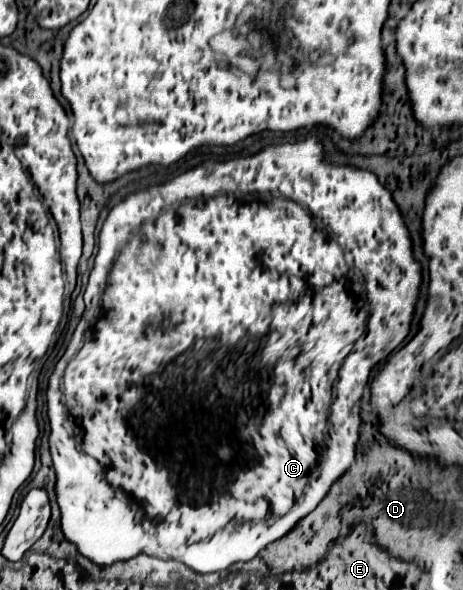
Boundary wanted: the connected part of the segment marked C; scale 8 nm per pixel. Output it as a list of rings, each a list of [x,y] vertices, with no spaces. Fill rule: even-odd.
[[[308,138],[308,140],[302,140],[302,142],[292,142],[292,144],[290,144],[290,142],[288,142],[288,144],[278,144],[278,146],[268,146],[268,148],[264,148],[264,150],[262,150],[262,152],[260,152],[260,154],[254,154],[254,156],[248,156],[248,158],[236,158],[236,160],[228,160],[228,162],[222,162],[222,164],[220,164],[220,162],[206,162],[206,164],[202,164],[202,166],[198,166],[198,168],[192,168],[192,170],[188,170],[188,172],[184,172],[184,174],[180,174],[180,176],[176,176],[176,178],[174,178],[174,180],[170,180],[170,182],[166,182],[166,184],[158,184],[158,186],[152,186],[152,188],[148,188],[148,190],[144,190],[144,192],[136,192],[136,194],[130,194],[130,196],[128,196],[128,198],[126,198],[126,200],[122,200],[122,202],[120,202],[120,204],[116,204],[116,206],[114,206],[114,208],[112,208],[112,210],[110,210],[110,214],[108,214],[108,218],[106,218],[106,222],[104,222],[104,226],[102,226],[102,230],[100,230],[100,233],[99,233],[99,245],[98,245],[98,254],[96,254],[96,260],[94,260],[94,270],[92,270],[92,274],[90,274],[90,282],[88,282],[88,288],[86,288],[86,292],[84,292],[84,302],[85,302],[85,307],[86,307],[86,310],[85,310],[85,313],[84,313],[84,316],[82,316],[82,320],[80,320],[80,324],[78,324],[78,328],[76,328],[76,332],[74,332],[74,333],[73,333],[73,336],[72,336],[72,342],[70,342],[70,346],[68,346],[68,350],[66,350],[66,351],[65,351],[65,353],[64,353],[64,355],[63,355],[63,356],[62,356],[62,357],[61,357],[61,358],[60,358],[60,359],[59,359],[59,360],[58,360],[58,362],[57,362],[57,363],[56,363],[56,365],[55,365],[55,368],[54,368],[54,370],[53,370],[53,372],[52,372],[52,374],[51,374],[51,375],[50,375],[50,377],[49,377],[49,381],[48,381],[48,387],[47,387],[47,390],[46,390],[46,404],[47,404],[47,409],[48,409],[48,388],[50,388],[50,384],[52,384],[52,380],[56,380],[56,374],[58,374],[58,380],[60,380],[60,382],[61,382],[61,380],[62,380],[62,388],[60,388],[60,390],[62,390],[62,400],[64,400],[64,404],[66,404],[66,406],[68,406],[68,412],[70,412],[70,416],[72,416],[72,418],[74,418],[74,422],[76,422],[76,424],[78,424],[78,426],[76,426],[76,424],[72,424],[72,426],[66,426],[66,424],[68,424],[68,422],[70,422],[70,418],[64,418],[64,414],[62,414],[62,416],[56,416],[56,422],[54,422],[54,426],[52,426],[52,434],[50,434],[50,452],[52,452],[52,460],[54,460],[54,470],[56,470],[56,476],[58,476],[58,482],[56,482],[56,496],[58,496],[58,504],[60,504],[60,510],[62,510],[62,532],[64,532],[64,536],[66,536],[66,540],[70,540],[70,542],[74,542],[74,544],[76,544],[76,546],[78,546],[78,552],[80,552],[80,554],[82,554],[82,556],[86,556],[86,558],[88,558],[88,560],[92,560],[92,562],[94,562],[94,564],[98,564],[98,566],[110,566],[110,564],[112,564],[112,562],[116,562],[116,560],[130,560],[130,558],[134,558],[134,556],[138,556],[138,554],[140,554],[140,552],[146,552],[146,554],[152,554],[152,556],[156,556],[156,558],[162,558],[162,560],[170,560],[170,558],[172,558],[172,560],[178,560],[178,562],[184,562],[184,564],[186,564],[186,566],[190,566],[190,568],[192,568],[192,570],[196,570],[196,572],[200,572],[200,574],[210,574],[210,572],[222,572],[222,570],[226,570],[226,568],[228,568],[228,566],[232,566],[232,564],[236,564],[236,562],[250,562],[250,560],[252,560],[252,558],[256,558],[256,556],[258,556],[258,552],[260,552],[260,550],[262,550],[262,548],[266,548],[266,544],[270,544],[270,542],[274,542],[274,540],[278,540],[278,538],[282,538],[282,536],[284,536],[284,534],[286,534],[286,532],[290,532],[290,530],[292,530],[292,528],[294,528],[294,526],[296,526],[296,522],[298,522],[298,520],[300,520],[300,518],[304,518],[304,516],[306,516],[306,514],[310,514],[310,512],[312,512],[312,510],[314,510],[314,508],[316,508],[316,506],[318,506],[318,504],[320,504],[320,502],[322,502],[322,498],[324,498],[324,496],[326,496],[326,494],[328,494],[328,488],[330,488],[330,486],[332,486],[332,484],[334,484],[334,482],[336,482],[336,480],[338,480],[338,478],[340,478],[340,476],[342,476],[342,474],[344,474],[344,472],[346,472],[346,470],[348,470],[348,468],[350,468],[350,466],[352,466],[352,462],[354,462],[354,452],[356,452],[356,442],[358,442],[358,428],[360,428],[360,416],[354,416],[354,412],[360,412],[360,408],[358,408],[358,404],[360,404],[360,398],[362,398],[362,392],[364,392],[364,386],[366,386],[366,382],[368,382],[368,376],[370,376],[370,370],[372,370],[372,368],[374,368],[374,366],[376,366],[376,364],[378,364],[378,362],[382,362],[382,360],[384,360],[384,358],[388,358],[388,354],[390,354],[390,352],[392,352],[392,350],[394,350],[394,348],[396,348],[396,346],[398,346],[398,344],[400,344],[400,342],[402,342],[402,340],[404,340],[404,338],[406,338],[406,336],[408,336],[408,328],[410,328],[410,320],[412,320],[412,314],[414,314],[414,306],[416,306],[416,300],[418,300],[418,288],[420,288],[420,264],[418,264],[418,262],[416,262],[416,260],[414,260],[414,254],[412,254],[412,242],[410,242],[410,236],[408,236],[408,228],[406,228],[406,224],[404,224],[404,220],[402,220],[402,216],[400,216],[400,210],[398,210],[398,206],[396,206],[396,202],[394,202],[394,200],[392,200],[392,194],[390,194],[390,192],[388,192],[388,190],[386,190],[386,188],[384,188],[384,186],[382,186],[382,184],[380,184],[380,182],[378,182],[378,178],[376,178],[376,176],[374,176],[374,174],[372,174],[372,172],[368,172],[368,170],[356,170],[356,168],[352,168],[352,166],[332,166],[332,164],[328,164],[328,162],[324,162],[324,150],[322,150],[322,144],[320,144],[320,142],[318,142],[318,140],[316,140],[316,138]],[[184,200],[186,200],[186,202],[190,202],[190,200],[192,200],[192,202],[190,202],[190,204],[192,204],[192,206],[190,206],[190,212],[186,212],[186,214],[188,214],[188,216],[186,216],[186,218],[184,218],[184,216],[182,216],[182,220],[180,220],[180,222],[176,222],[176,216],[172,216],[172,210],[174,210],[174,208],[170,208],[170,206],[176,206],[176,204],[182,204],[182,202],[184,202]],[[166,208],[168,208],[168,210],[170,210],[170,212],[168,212],[168,214],[166,214],[166,216],[160,216],[160,214],[162,214],[162,212],[164,212],[164,210],[166,210]],[[328,228],[332,228],[332,232],[336,232],[336,240],[340,240],[340,246],[342,246],[342,248],[344,248],[344,250],[342,250],[342,248],[340,248],[340,246],[338,246],[338,244],[336,244],[336,242],[334,242],[334,238],[332,238],[332,236],[328,236]],[[352,270],[354,270],[354,272],[356,272],[356,274],[360,274],[360,278],[361,278],[361,279],[362,279],[362,284],[363,284],[363,288],[362,288],[362,289],[363,289],[363,290],[362,290],[362,294],[361,294],[361,299],[362,299],[362,300],[364,300],[364,301],[365,301],[365,302],[362,302],[362,300],[360,300],[360,278],[356,278],[356,280],[354,280],[354,282],[350,282],[350,280],[348,280],[348,278],[346,278],[346,276],[348,276],[348,274],[352,274]],[[100,314],[102,314],[102,318],[100,318],[100,320],[98,320],[98,324],[96,324],[96,326],[94,326],[94,330],[92,330],[92,338],[90,338],[90,340],[88,340],[88,342],[86,342],[86,344],[84,344],[84,348],[82,348],[82,350],[80,350],[80,344],[82,344],[82,340],[84,340],[84,338],[82,338],[82,336],[80,336],[80,334],[82,334],[82,332],[86,332],[86,330],[88,330],[88,326],[92,326],[92,320],[96,320],[96,318],[98,318],[98,316],[100,316]],[[263,334],[264,334],[264,335],[265,335],[265,334],[270,334],[270,336],[264,336],[264,338],[262,338],[262,344],[260,344],[260,350],[262,350],[262,352],[260,352],[260,364],[256,364],[256,356],[252,356],[252,344],[248,344],[248,342],[250,342],[250,337],[259,337],[259,336],[262,336],[262,335],[263,335]],[[220,336],[225,336],[225,337],[227,337],[227,338],[228,338],[228,340],[229,340],[229,341],[228,341],[228,342],[224,342],[224,340],[220,340]],[[78,428],[80,428],[80,432],[82,432],[82,446],[80,446],[80,448],[78,448],[78,444],[76,444],[76,436],[78,436],[78,438],[80,438],[80,434],[78,434]],[[120,454],[126,454],[126,456],[128,456],[128,458],[126,458],[126,466],[128,466],[128,464],[130,464],[130,468],[138,468],[138,474],[128,474],[128,478],[140,478],[140,480],[142,480],[142,486],[146,486],[146,484],[144,484],[144,482],[148,482],[148,494],[144,494],[144,492],[140,492],[140,494],[138,494],[138,492],[134,492],[134,490],[132,490],[132,488],[124,488],[124,486],[130,486],[130,484],[126,484],[126,482],[122,482],[122,484],[120,484],[120,482],[116,482],[116,484],[118,484],[118,488],[122,488],[122,490],[124,490],[124,492],[126,492],[126,494],[130,494],[130,496],[134,496],[134,498],[136,498],[136,500],[138,500],[138,508],[142,508],[142,504],[144,504],[144,510],[146,510],[146,512],[148,512],[148,514],[146,514],[146,512],[144,512],[144,514],[132,514],[132,510],[130,510],[130,508],[132,508],[132,500],[128,500],[128,496],[124,496],[124,494],[122,494],[122,498],[116,498],[116,490],[114,490],[114,488],[112,488],[112,486],[110,486],[110,482],[108,482],[108,480],[106,480],[106,474],[104,474],[104,472],[108,472],[108,470],[110,470],[110,468],[112,468],[112,470],[116,470],[116,468],[118,468],[118,466],[120,466],[120,460],[122,460],[122,458],[120,458]],[[172,508],[188,508],[188,510],[192,510],[192,516],[190,516],[190,518],[192,518],[192,520],[188,520],[188,522],[190,522],[190,526],[192,526],[192,528],[182,528],[182,526],[178,526],[178,542],[158,542],[158,532],[156,532],[156,528],[158,528],[158,522],[156,522],[156,520],[152,520],[152,518],[148,518],[148,516],[168,516],[168,512],[172,512]],[[202,508],[204,508],[204,510],[212,510],[212,508],[218,508],[218,516],[212,516],[212,514],[210,514],[210,516],[208,516],[208,522],[210,522],[210,520],[212,520],[212,522],[214,522],[214,520],[222,520],[222,518],[224,518],[224,520],[230,520],[230,522],[232,522],[232,526],[230,526],[230,522],[228,522],[228,524],[226,524],[226,526],[224,526],[224,528],[220,528],[220,530],[216,530],[216,532],[214,532],[214,534],[208,534],[208,532],[206,532],[206,528],[196,528],[196,522],[194,522],[194,514],[196,514],[196,512],[198,512],[198,510],[202,510]]]

